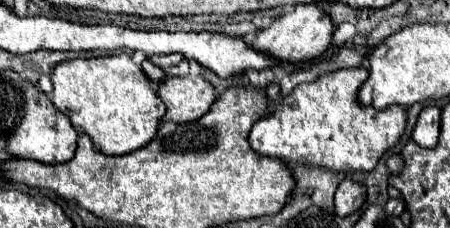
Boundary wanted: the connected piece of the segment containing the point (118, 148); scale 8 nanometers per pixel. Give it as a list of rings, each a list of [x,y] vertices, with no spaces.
[[[117,54],[117,56],[99,56],[99,58],[75,58],[75,60],[65,60],[55,64],[51,72],[51,82],[53,82],[53,92],[49,100],[53,106],[69,116],[71,124],[81,128],[93,142],[95,150],[109,154],[109,156],[121,156],[127,152],[133,152],[141,146],[145,146],[159,128],[161,116],[165,114],[165,106],[159,100],[153,82],[143,74],[141,66],[133,64],[129,54]]]

